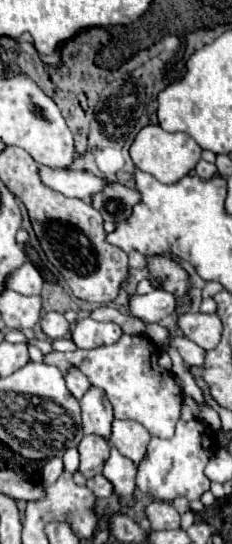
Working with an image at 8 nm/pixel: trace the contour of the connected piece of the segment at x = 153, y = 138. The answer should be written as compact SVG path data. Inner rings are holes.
M158 124L144 126L136 134L136 138L130 146L130 158L134 160L136 168L152 174L156 180L160 180L164 184L172 184L172 182L180 180L182 176L186 176L196 166L196 162L200 160L200 152L202 152L202 148L194 142L194 138L190 138L184 132L170 134L170 132L162 130Z

